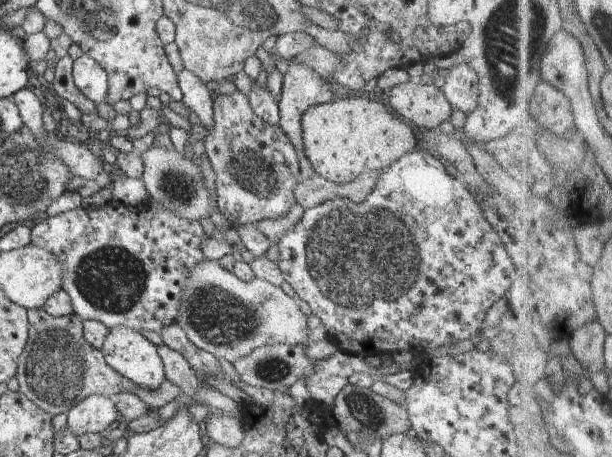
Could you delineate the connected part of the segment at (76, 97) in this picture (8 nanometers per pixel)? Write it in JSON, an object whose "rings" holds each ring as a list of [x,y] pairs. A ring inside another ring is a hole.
{"rings":[[[65,55],[57,59],[57,65],[54,70],[55,79],[51,86],[54,89],[54,94],[58,96],[59,102],[69,100],[69,102],[73,102],[79,108],[84,116],[91,117],[92,114],[97,112],[95,103],[89,100],[74,83],[72,77],[74,60],[75,58],[71,55]]]}

